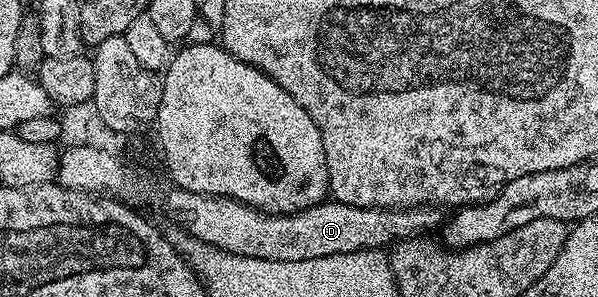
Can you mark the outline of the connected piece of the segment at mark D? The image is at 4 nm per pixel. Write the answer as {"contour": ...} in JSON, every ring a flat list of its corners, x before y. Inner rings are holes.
{"contour":[[168,187,167,212,176,220,178,227,188,232,193,238,205,242,214,248,220,248,233,254,241,254,245,258,265,258,273,262,305,262,305,258,325,258,329,254,347,254,362,248,382,248,394,245,400,240,412,236,427,234,430,228,438,229,444,223,440,209,435,206,418,208,358,208,343,204,334,198,324,199,322,204,314,204,300,212,276,214,263,212,259,208,251,208,239,200,231,200,228,196,206,196,190,192,184,188]]}

